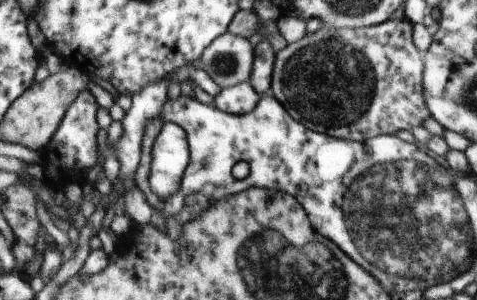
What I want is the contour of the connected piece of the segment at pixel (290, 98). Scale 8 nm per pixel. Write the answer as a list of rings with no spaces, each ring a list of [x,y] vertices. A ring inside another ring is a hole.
[[[392,19],[373,27],[367,26],[355,29],[340,28],[338,30],[331,27],[322,27],[313,33],[303,34],[301,39],[287,44],[274,55],[269,94],[284,106],[285,111],[291,119],[304,124],[311,131],[330,135],[340,140],[364,142],[381,134],[393,135],[400,129],[410,131],[410,127],[413,127],[413,125],[422,125],[424,119],[430,116],[425,107],[423,95],[421,95],[421,67],[423,67],[421,65],[421,57],[419,57],[416,44],[411,43],[411,25],[407,21],[395,21],[395,19]]]

